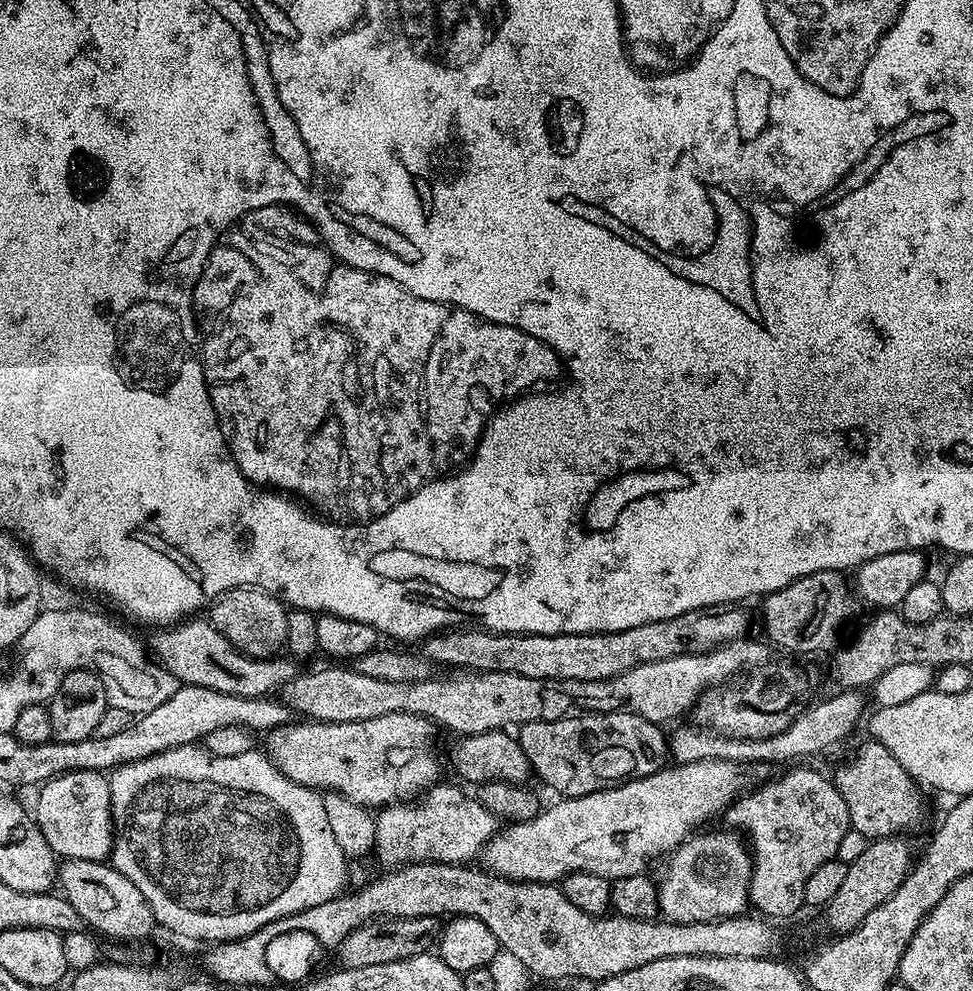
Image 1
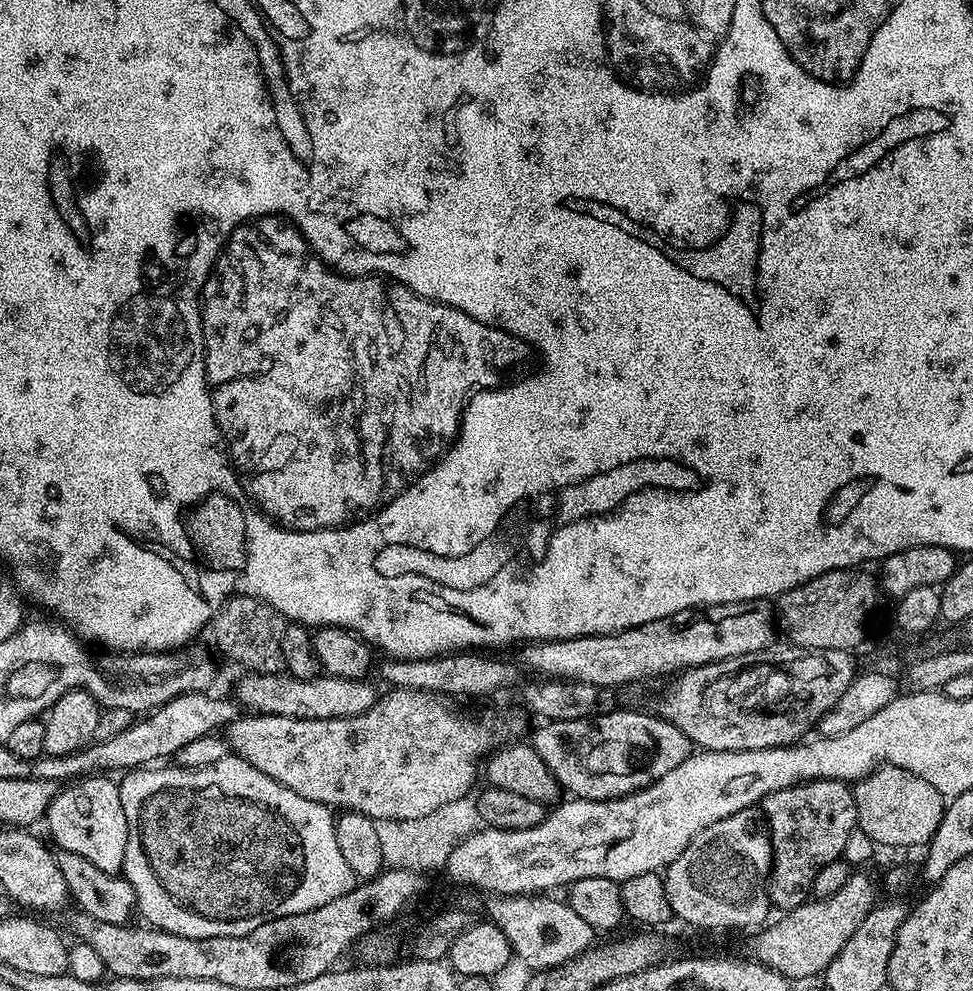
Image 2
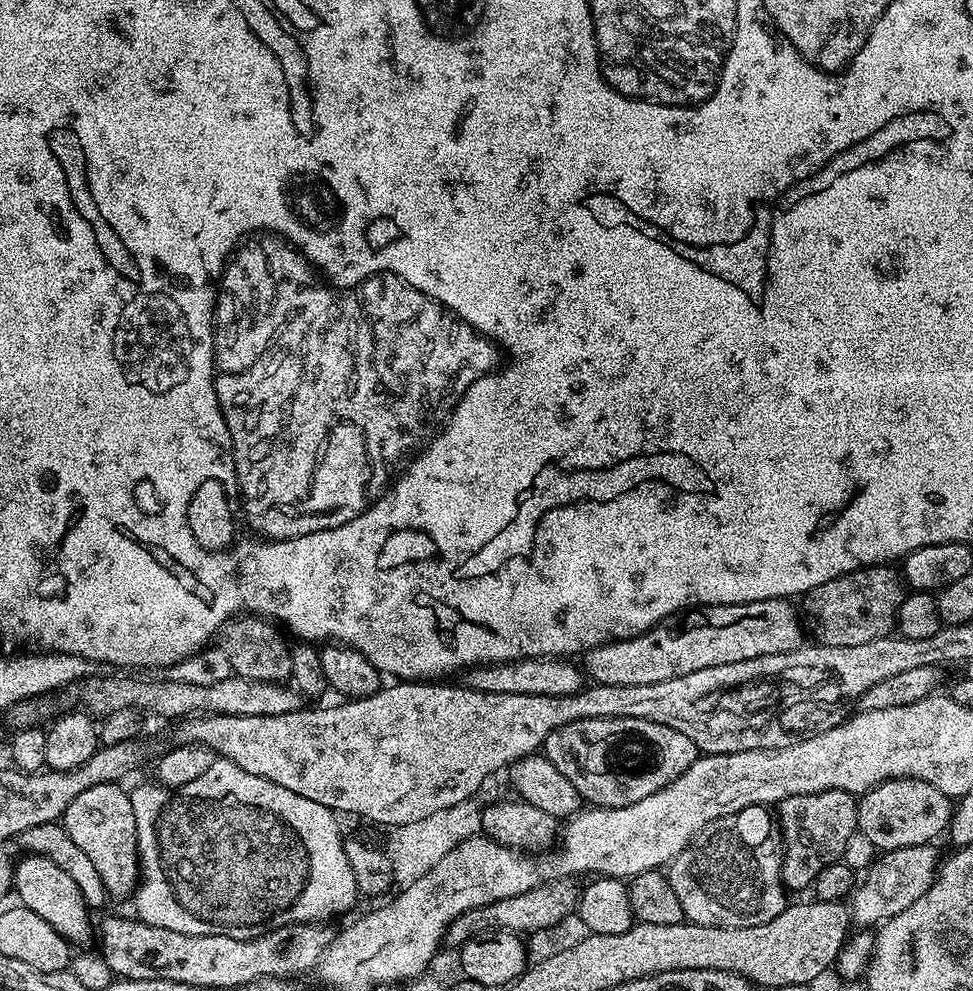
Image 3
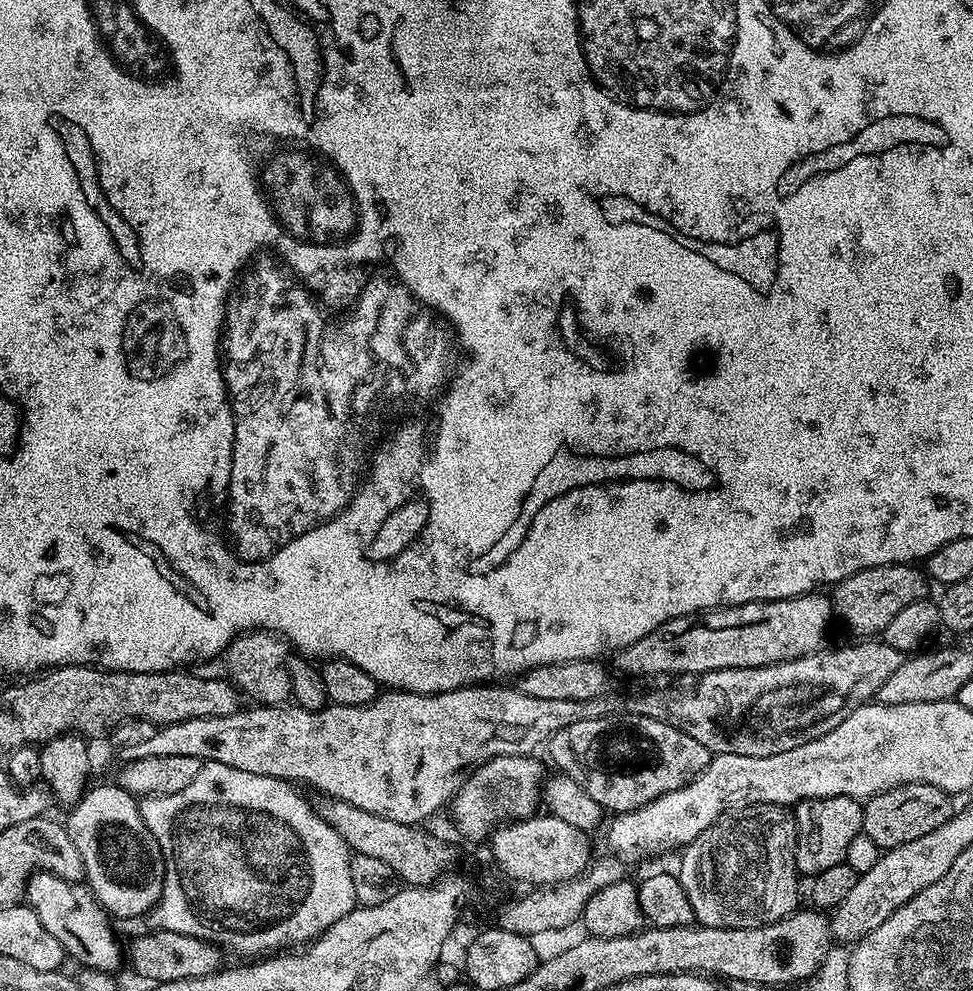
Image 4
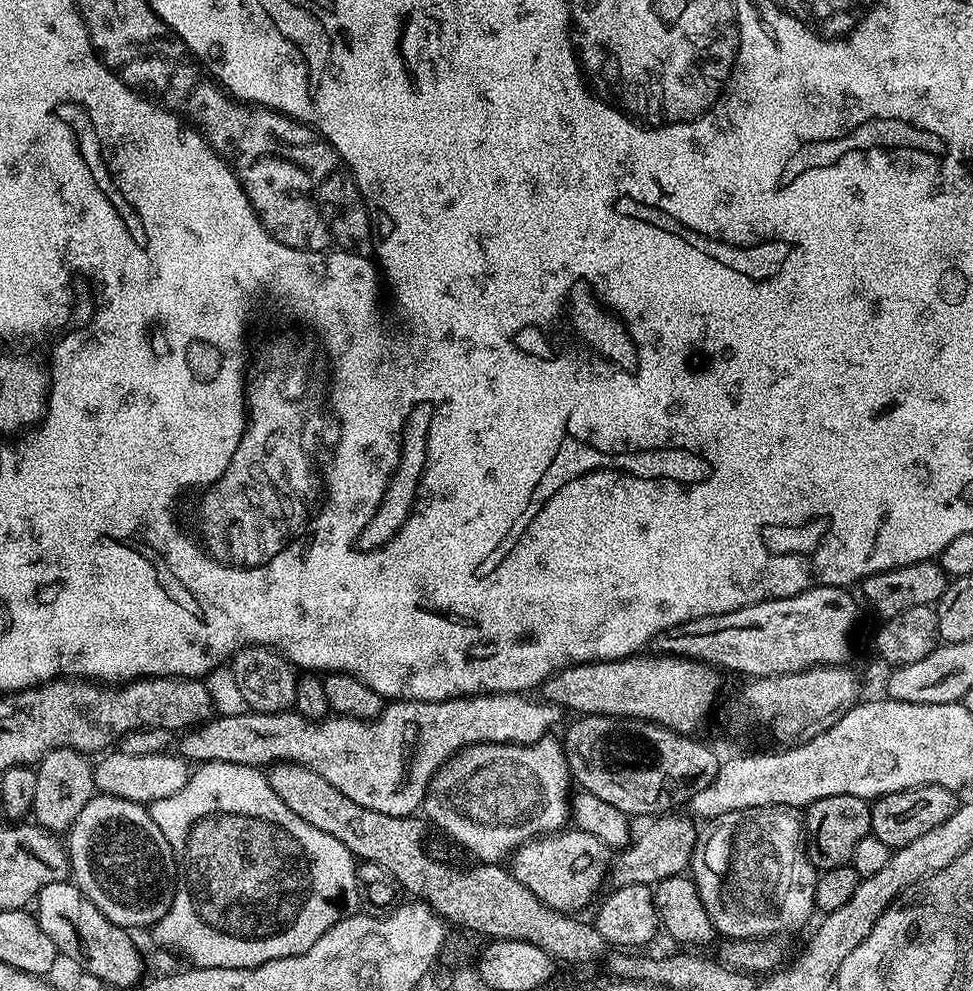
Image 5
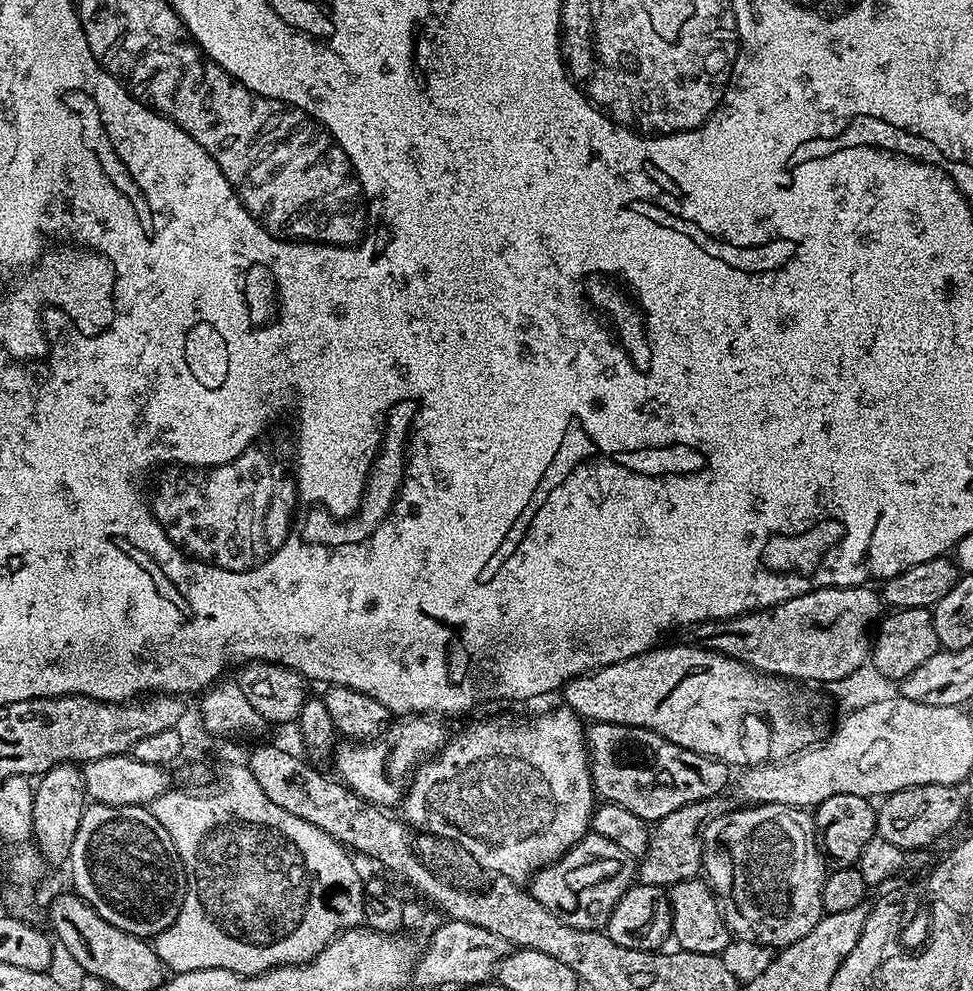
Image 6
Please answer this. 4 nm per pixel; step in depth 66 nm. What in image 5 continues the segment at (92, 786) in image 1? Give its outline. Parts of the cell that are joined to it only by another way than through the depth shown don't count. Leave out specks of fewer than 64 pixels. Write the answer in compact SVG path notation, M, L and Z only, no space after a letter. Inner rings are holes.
M103 794L93 796L90 802L86 802L86 807L82 809L82 814L78 814L78 818L72 823L71 828L68 829L66 833L66 847L68 850L71 879L76 887L86 894L86 898L90 898L90 902L94 902L94 906L98 906L98 910L102 910L102 914L106 914L106 918L110 918L110 922L114 922L120 928L129 930L137 930L136 928L148 930L151 929L152 925L160 921L166 914L166 910L170 910L178 883L176 859L172 853L170 842L166 842L166 834L162 834L162 830L158 830L158 826L154 826L154 818L150 815L145 805L135 804L129 800Z

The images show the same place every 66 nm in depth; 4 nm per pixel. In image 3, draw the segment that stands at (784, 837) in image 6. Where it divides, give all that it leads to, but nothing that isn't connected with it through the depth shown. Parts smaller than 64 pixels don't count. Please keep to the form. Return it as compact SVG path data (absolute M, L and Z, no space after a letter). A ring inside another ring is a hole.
M762 804L746 806L735 816L723 816L713 824L705 826L688 847L676 855L667 865L668 885L678 894L682 902L684 920L689 924L718 926L719 928L737 928L738 926L762 926L770 918L778 918L786 907L786 889L782 870L784 866L784 842L780 835L780 826L775 815L772 816Z

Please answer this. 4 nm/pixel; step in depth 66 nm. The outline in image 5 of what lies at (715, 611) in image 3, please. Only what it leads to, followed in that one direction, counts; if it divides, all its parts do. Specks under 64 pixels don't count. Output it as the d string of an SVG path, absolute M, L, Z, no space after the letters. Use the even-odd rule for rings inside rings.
M822 584L807 588L806 591L793 596L763 600L726 614L687 620L658 633L654 648L660 654L685 656L687 660L699 660L702 664L711 664L713 668L723 670L725 673L745 672L743 675L748 678L794 674L807 668L818 668L822 664L840 666L851 661L848 659L852 656L852 627L856 624L857 597L855 595L852 597L848 592L851 591L843 587L832 588L829 584Z

